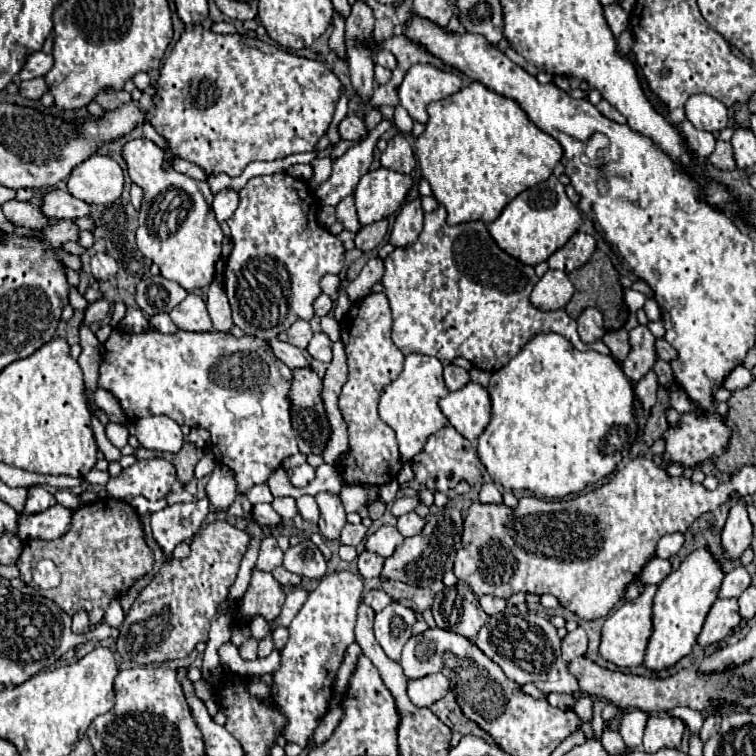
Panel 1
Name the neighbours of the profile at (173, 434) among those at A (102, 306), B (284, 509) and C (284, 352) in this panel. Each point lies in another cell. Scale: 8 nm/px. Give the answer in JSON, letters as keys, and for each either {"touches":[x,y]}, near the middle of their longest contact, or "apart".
{"A":"apart","B":"apart","C":"apart"}

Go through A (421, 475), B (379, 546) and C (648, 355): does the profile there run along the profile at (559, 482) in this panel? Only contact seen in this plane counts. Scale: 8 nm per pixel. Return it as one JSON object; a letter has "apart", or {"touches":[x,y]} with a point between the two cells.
{"A":{"touches":[476,452]},"B":"apart","C":{"touches":[626,375]}}

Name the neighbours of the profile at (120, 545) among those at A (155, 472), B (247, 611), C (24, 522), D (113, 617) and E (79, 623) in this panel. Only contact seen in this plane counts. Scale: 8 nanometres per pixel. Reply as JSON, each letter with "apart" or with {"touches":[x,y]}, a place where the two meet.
{"A":{"touches":[118,499]},"B":"apart","C":{"touches":[56,537]},"D":{"touches":[108,605]},"E":{"touches":[87,613]}}

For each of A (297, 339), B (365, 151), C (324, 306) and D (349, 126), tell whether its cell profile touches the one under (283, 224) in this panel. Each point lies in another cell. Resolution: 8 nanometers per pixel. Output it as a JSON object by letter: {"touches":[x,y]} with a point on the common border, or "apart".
{"A":{"touches":[295,321]},"B":{"touches":[316,198]},"C":{"touches":[313,302]},"D":"apart"}

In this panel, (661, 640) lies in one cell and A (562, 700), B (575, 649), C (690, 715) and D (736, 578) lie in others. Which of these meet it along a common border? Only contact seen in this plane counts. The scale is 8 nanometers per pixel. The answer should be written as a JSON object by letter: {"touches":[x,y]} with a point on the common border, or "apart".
{"A":"apart","B":"apart","C":"apart","D":{"touches":[720,587]}}

